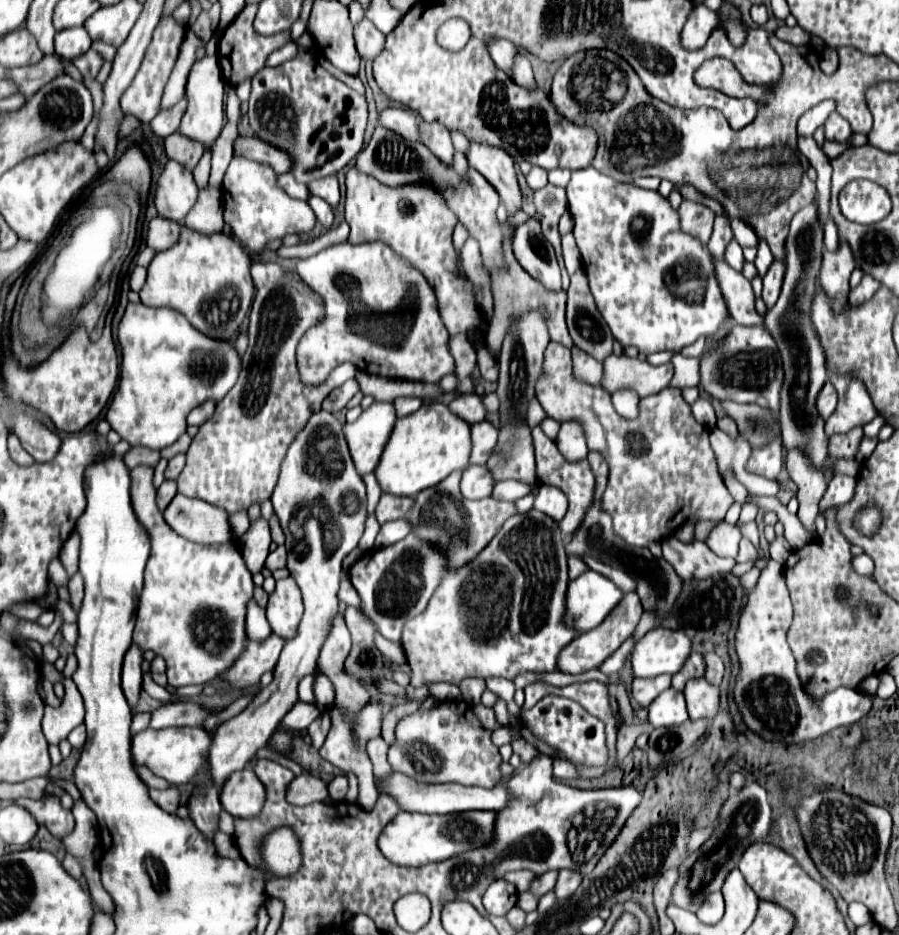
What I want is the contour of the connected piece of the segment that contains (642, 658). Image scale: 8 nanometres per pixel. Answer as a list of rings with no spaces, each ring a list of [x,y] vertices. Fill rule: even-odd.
[[[655,627],[641,637],[631,653],[635,677],[651,679],[663,673],[677,673],[691,653],[691,641],[685,633]]]

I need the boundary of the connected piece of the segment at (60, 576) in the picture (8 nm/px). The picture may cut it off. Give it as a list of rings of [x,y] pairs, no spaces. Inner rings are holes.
[[[59,559],[51,561],[51,565],[49,565],[49,579],[51,579],[57,587],[67,585],[67,571],[63,569],[63,565],[61,565]]]

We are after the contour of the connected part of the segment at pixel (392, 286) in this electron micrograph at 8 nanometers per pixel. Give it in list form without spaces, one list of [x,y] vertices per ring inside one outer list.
[[[337,243],[313,257],[301,259],[297,273],[325,299],[323,323],[311,327],[297,345],[297,367],[305,385],[321,385],[343,361],[355,361],[357,369],[373,375],[423,383],[439,383],[441,377],[455,373],[455,361],[449,353],[449,333],[439,317],[435,293],[431,293],[427,279],[417,269],[411,269],[407,261],[399,261],[387,245]]]

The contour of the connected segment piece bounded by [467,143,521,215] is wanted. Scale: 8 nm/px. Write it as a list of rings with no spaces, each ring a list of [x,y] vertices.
[[[471,143],[467,151],[467,161],[495,187],[509,215],[521,211],[521,187],[517,181],[513,159],[507,151],[499,147]]]

